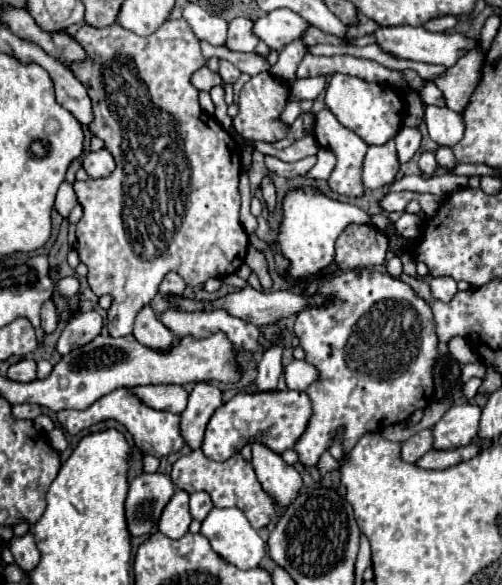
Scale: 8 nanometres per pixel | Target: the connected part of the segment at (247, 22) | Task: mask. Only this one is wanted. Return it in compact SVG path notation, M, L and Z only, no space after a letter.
M238 17L234 21L230 21L228 25L228 39L226 39L226 47L232 51L244 51L244 53L252 53L254 47L258 45L258 37L252 31L254 21L248 17Z

